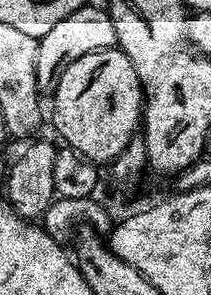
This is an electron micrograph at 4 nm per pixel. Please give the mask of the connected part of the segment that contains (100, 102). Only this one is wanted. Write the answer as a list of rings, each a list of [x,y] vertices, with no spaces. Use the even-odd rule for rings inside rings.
[[[117,46],[72,61],[54,87],[52,98],[54,127],[61,142],[99,165],[113,164],[142,122],[144,88],[132,61]]]

